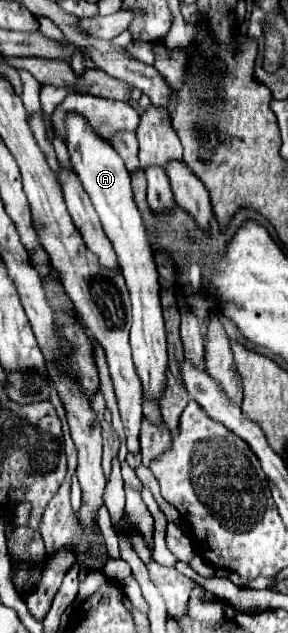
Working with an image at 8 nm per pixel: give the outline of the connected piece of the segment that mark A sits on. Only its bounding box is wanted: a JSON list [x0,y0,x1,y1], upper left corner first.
[65,113,167,403]

